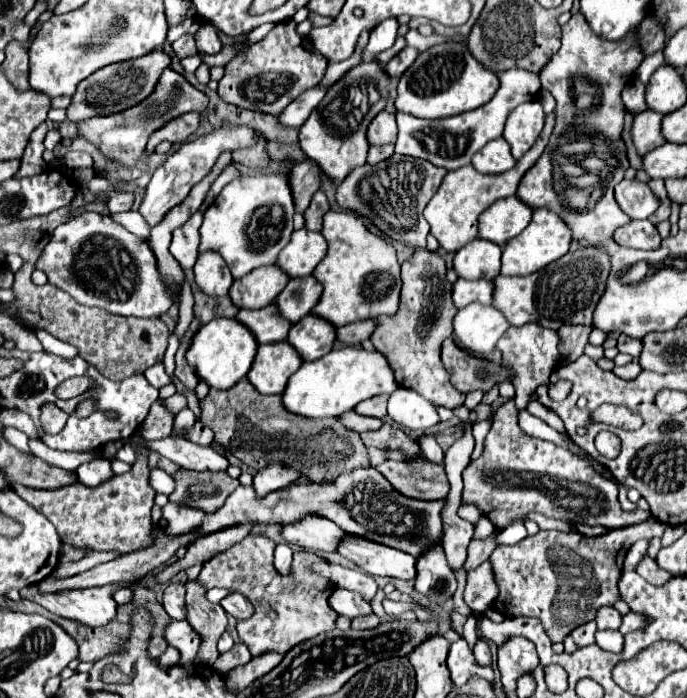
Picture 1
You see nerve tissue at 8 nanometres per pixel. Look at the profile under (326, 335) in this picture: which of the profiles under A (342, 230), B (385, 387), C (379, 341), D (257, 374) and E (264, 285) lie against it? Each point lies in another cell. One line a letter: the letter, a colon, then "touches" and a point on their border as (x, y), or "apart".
A: touches (324, 319)
B: touches (319, 357)
C: apart
D: touches (295, 350)
E: apart

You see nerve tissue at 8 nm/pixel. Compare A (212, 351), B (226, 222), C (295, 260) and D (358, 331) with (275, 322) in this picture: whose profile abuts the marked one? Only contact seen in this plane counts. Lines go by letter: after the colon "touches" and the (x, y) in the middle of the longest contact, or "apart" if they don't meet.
A: touches (247, 328)
B: apart
C: apart
D: apart

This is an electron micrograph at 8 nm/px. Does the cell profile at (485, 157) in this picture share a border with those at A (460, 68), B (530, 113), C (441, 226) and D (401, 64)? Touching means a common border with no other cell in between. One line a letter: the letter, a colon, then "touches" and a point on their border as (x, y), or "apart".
A: apart
B: touches (509, 148)
C: touches (493, 173)
D: apart

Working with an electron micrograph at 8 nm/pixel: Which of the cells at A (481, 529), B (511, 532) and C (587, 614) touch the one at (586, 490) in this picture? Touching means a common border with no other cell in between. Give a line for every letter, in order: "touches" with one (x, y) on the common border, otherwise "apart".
A: touches (490, 522)
B: touches (510, 524)
C: touches (629, 525)

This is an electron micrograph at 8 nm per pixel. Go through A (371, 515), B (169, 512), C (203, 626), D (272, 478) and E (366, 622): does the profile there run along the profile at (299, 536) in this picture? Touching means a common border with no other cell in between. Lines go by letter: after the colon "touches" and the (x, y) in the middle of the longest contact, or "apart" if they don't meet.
A: touches (318, 515)
B: apart
C: apart
D: apart
E: apart

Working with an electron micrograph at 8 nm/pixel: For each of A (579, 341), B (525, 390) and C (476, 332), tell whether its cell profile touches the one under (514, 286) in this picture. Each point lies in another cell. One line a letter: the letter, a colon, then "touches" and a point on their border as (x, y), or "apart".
A: touches (574, 324)
B: touches (536, 323)
C: touches (502, 314)

